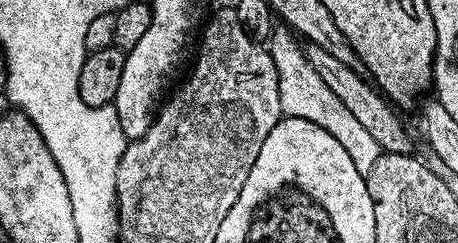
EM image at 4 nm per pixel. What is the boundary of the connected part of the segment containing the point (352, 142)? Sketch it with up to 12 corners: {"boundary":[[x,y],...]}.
{"boundary":[[288,28],[269,34],[282,114],[335,135],[358,171],[381,149]]}

